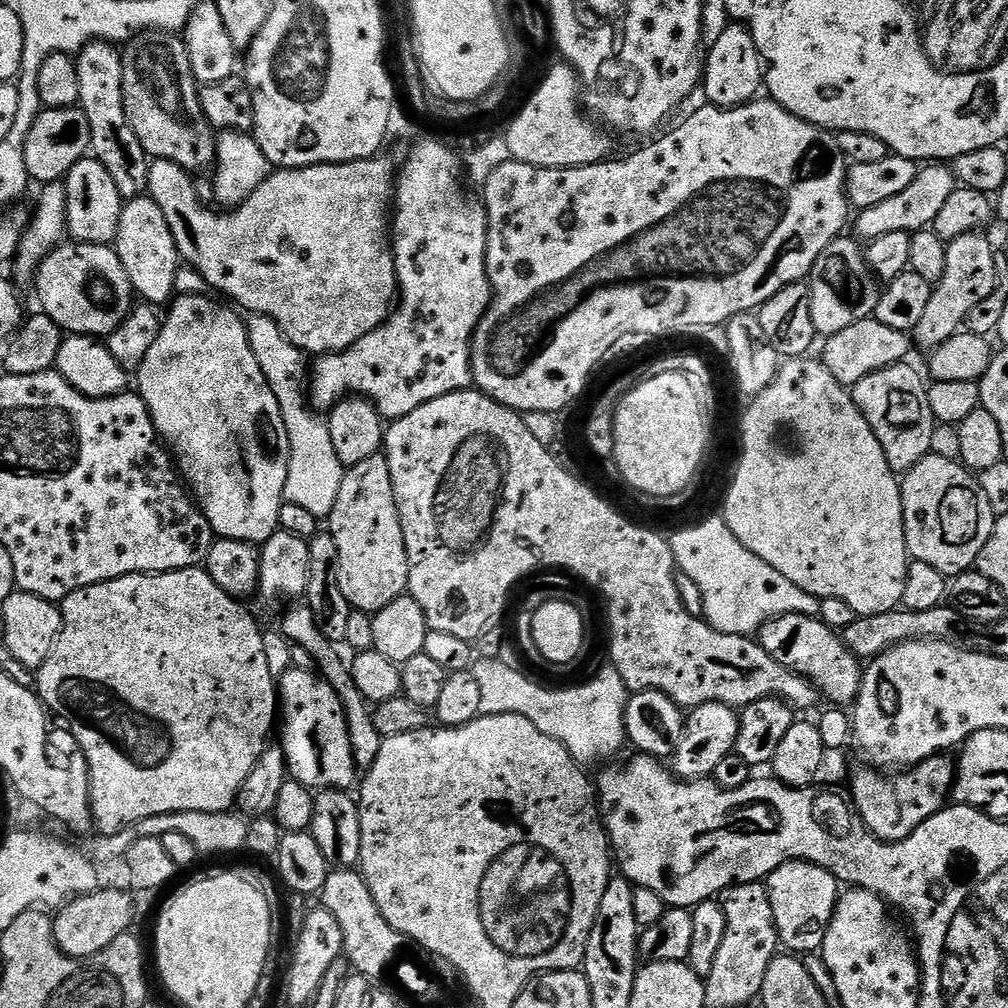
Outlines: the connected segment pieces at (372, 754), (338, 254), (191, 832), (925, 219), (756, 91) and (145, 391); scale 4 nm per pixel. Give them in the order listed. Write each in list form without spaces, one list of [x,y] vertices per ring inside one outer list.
[[[296,602],[284,612],[284,621],[278,624],[279,631],[291,640],[293,645],[302,646],[303,649],[310,652],[310,656],[315,664],[315,671],[319,673],[324,680],[334,688],[341,699],[342,706],[345,708],[346,722],[348,723],[350,744],[353,747],[353,756],[356,759],[357,769],[367,770],[374,766],[378,758],[380,741],[382,739],[378,726],[374,724],[372,717],[373,705],[368,703],[368,699],[358,690],[358,686],[352,680],[352,669],[347,659],[340,657],[341,649],[326,638],[318,630],[318,622],[314,614],[308,609],[307,603]]]
[[[380,159],[273,171],[246,203],[221,211],[224,212],[221,216],[211,212],[200,199],[188,169],[169,160],[152,160],[148,166],[147,195],[166,214],[181,261],[191,271],[200,275],[210,288],[217,288],[221,297],[229,296],[224,298],[245,313],[269,316],[289,342],[315,358],[346,350],[358,338],[366,338],[366,334],[378,330],[378,326],[387,322],[398,299],[390,243],[394,168]]]
[[[236,810],[227,812],[213,812],[211,814],[197,814],[194,812],[171,812],[162,814],[154,818],[146,818],[142,822],[133,824],[130,828],[123,828],[121,832],[116,832],[112,836],[101,835],[100,841],[96,844],[97,861],[116,860],[118,861],[125,853],[134,846],[136,839],[155,836],[167,838],[173,832],[176,836],[181,836],[184,840],[189,840],[200,852],[209,852],[212,856],[224,856],[227,852],[236,852],[243,849],[248,843],[249,817]]]
[[[925,163],[917,171],[914,182],[910,182],[910,186],[906,186],[906,190],[894,194],[894,198],[886,198],[874,206],[859,209],[857,216],[860,217],[856,220],[857,233],[855,232],[855,235],[861,241],[871,242],[884,237],[885,234],[894,234],[895,232],[911,234],[935,225],[942,206],[950,199],[950,194],[954,194],[957,187],[956,176],[947,163]]]
[[[729,22],[726,30],[714,42],[706,52],[706,59],[702,64],[702,93],[704,100],[713,104],[716,108],[737,108],[743,104],[748,104],[751,100],[757,99],[761,95],[766,84],[766,65],[760,59],[760,51],[754,42],[751,30],[739,22]]]
[[[180,294],[171,301],[170,307],[167,309],[167,311],[169,310],[168,316],[166,312],[160,325],[158,339],[154,341],[154,346],[150,346],[150,354],[146,354],[146,362],[142,362],[140,367],[138,395],[148,407],[148,413],[156,427],[156,433],[170,449],[191,495],[208,520],[208,525],[212,527],[213,533],[221,540],[241,540],[263,546],[279,529],[278,514],[280,507],[286,503],[284,487],[290,466],[290,438],[286,434],[286,422],[282,418],[278,398],[274,394],[274,390],[270,390],[270,386],[266,382],[266,374],[262,374],[262,366],[258,366],[258,358],[254,358],[254,350],[250,346],[248,327],[244,324],[244,316],[235,307],[229,306],[219,299],[216,300],[211,300],[208,294]]]

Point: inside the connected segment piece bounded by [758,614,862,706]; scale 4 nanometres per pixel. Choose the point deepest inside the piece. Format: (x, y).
(802, 643)

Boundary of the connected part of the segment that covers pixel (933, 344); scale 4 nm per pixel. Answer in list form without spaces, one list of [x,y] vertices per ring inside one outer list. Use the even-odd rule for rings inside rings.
[[[983,231],[962,234],[958,238],[947,241],[946,270],[942,270],[942,278],[933,287],[930,303],[926,306],[922,318],[914,333],[914,344],[917,349],[931,350],[942,346],[946,338],[965,327],[970,310],[988,297],[996,285],[994,258],[997,249],[992,249],[990,241],[984,237]]]

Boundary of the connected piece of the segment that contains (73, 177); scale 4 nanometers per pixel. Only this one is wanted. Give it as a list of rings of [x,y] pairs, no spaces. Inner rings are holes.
[[[85,158],[77,162],[69,170],[64,180],[66,190],[67,235],[77,244],[106,244],[111,245],[118,234],[118,222],[125,206],[120,199],[118,186],[114,186],[114,178],[106,171],[106,166],[95,158]]]

